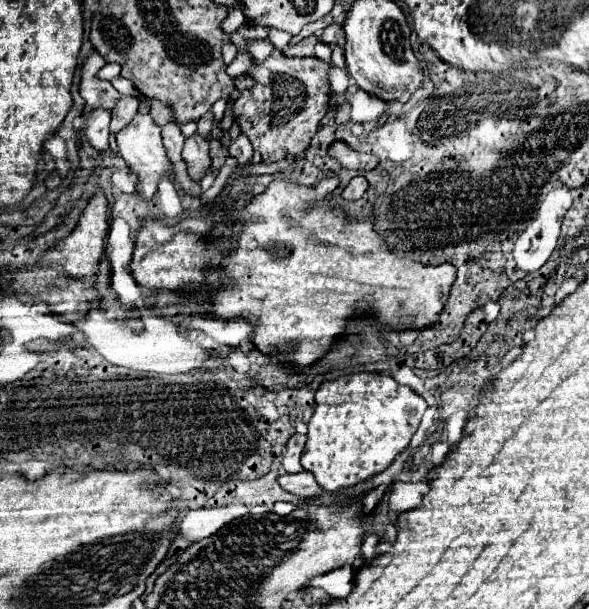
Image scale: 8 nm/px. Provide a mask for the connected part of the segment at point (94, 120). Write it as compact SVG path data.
M93 109L87 117L85 137L91 141L91 145L97 151L105 151L109 147L109 117L111 113L107 109Z

